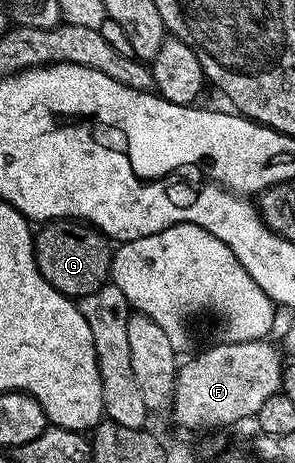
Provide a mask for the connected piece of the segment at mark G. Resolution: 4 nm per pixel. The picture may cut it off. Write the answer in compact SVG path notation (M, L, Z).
M58 220L44 223L36 231L33 247L35 264L39 264L43 280L47 280L51 288L69 298L80 300L91 296L91 292L103 288L110 281L113 273L114 247L110 239L87 222Z

